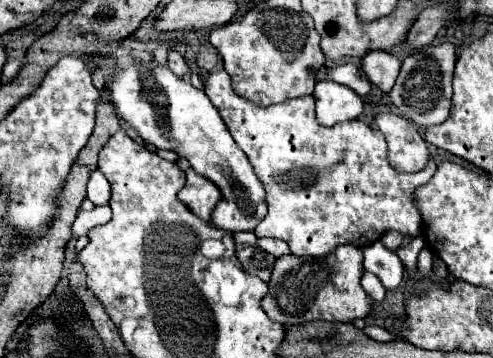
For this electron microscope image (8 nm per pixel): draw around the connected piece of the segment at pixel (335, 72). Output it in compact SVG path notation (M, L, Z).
M343 64L343 66L337 66L333 70L329 70L329 78L333 82L339 82L347 88L351 88L353 92L357 92L359 96L367 96L371 92L371 82L365 78L365 74L353 66L353 64Z

